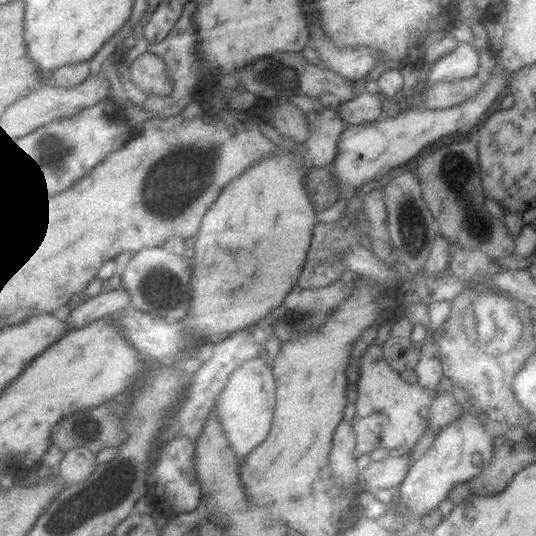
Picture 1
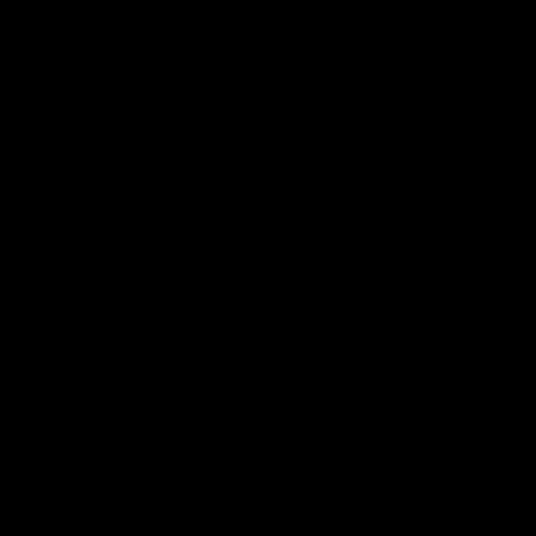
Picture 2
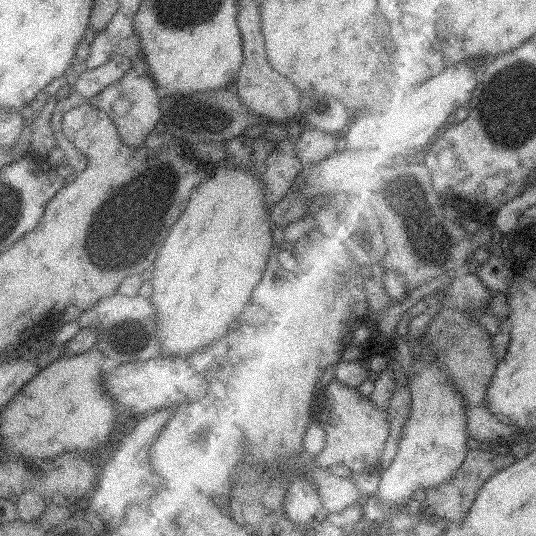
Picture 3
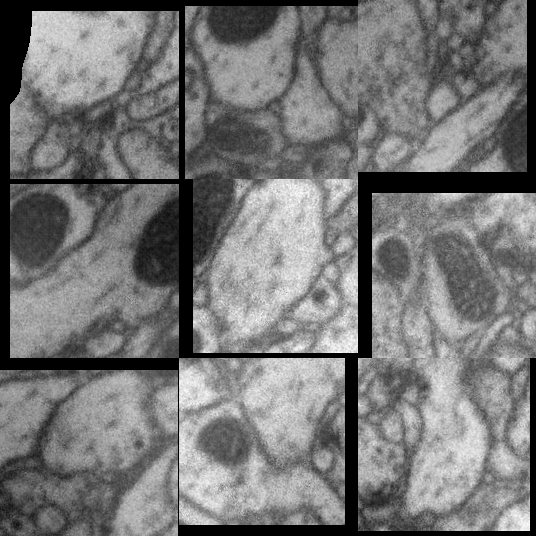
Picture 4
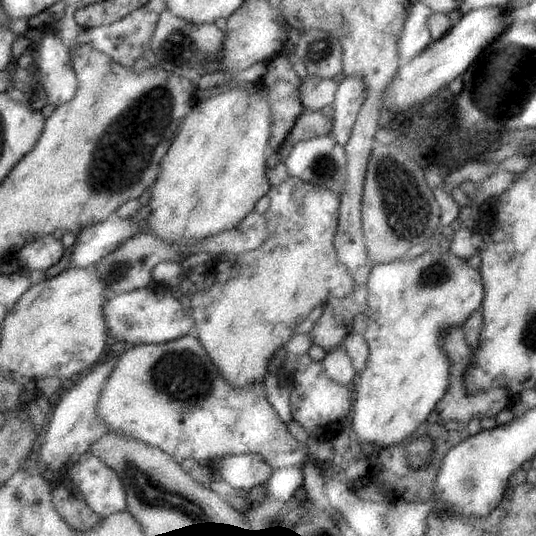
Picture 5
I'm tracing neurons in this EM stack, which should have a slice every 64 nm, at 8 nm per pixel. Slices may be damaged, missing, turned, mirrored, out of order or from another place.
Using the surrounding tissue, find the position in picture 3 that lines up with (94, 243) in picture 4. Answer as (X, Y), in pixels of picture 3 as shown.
(47, 229)

